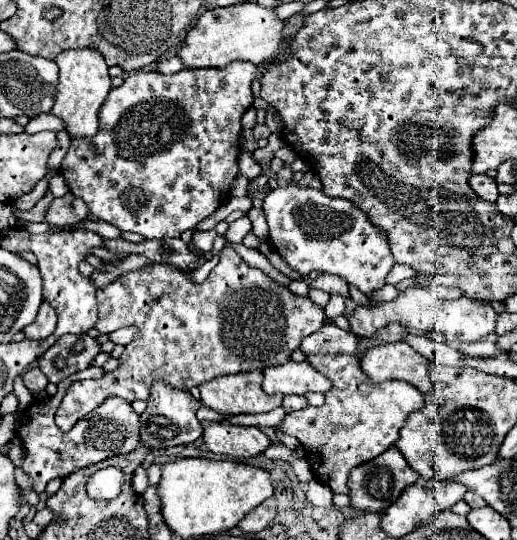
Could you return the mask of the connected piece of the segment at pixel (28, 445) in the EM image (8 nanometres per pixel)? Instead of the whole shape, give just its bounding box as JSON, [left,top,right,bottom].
[17,367,139,493]

